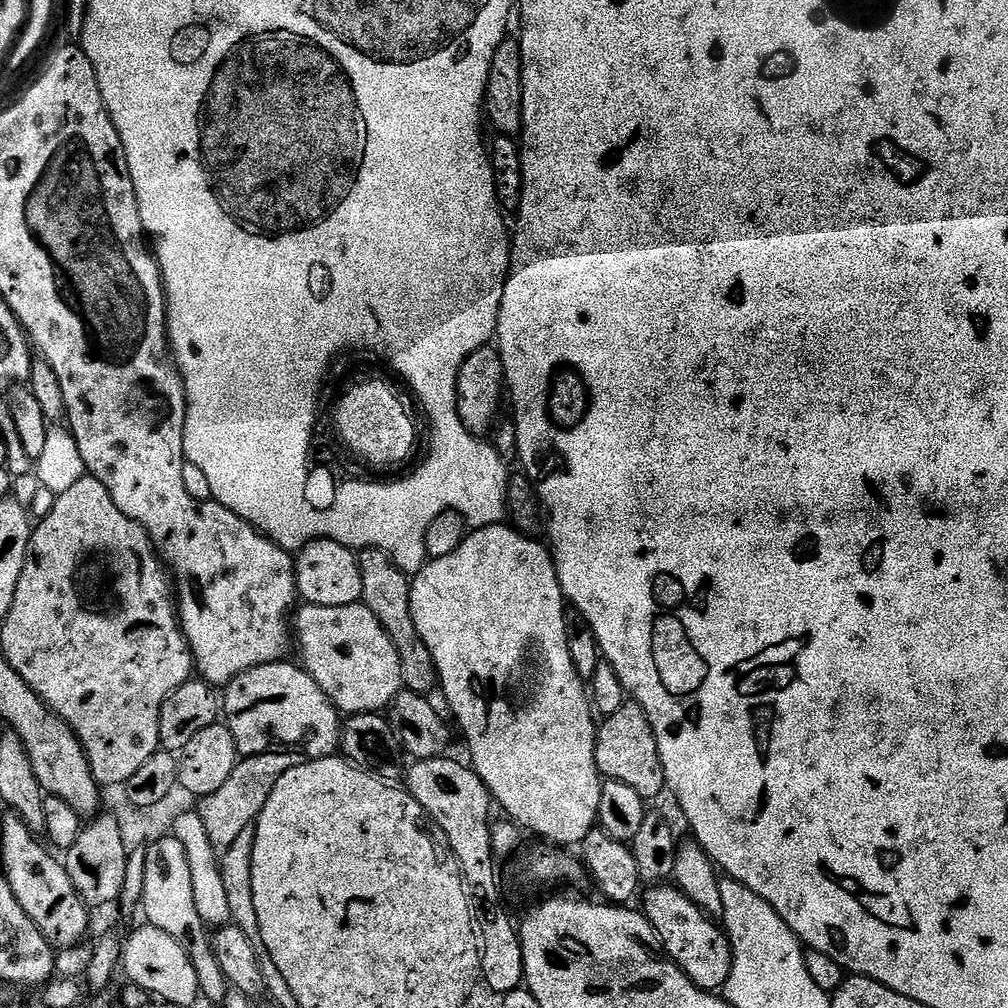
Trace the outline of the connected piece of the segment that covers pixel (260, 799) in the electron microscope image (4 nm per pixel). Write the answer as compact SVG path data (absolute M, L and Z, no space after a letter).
M273 750L263 752L260 756L243 757L237 763L234 774L226 778L225 784L219 790L214 790L214 794L199 801L198 813L216 853L223 854L230 850L230 846L237 841L238 834L246 827L255 825L262 806L266 806L266 798L270 798L270 790L274 790L278 778L282 778L286 770L298 766L301 762L301 753L296 750Z

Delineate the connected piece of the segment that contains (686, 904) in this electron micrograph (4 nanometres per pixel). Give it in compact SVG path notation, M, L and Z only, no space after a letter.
M652 886L647 891L643 893L642 911L652 923L670 959L696 983L697 988L710 993L723 989L732 969L732 944L723 927L716 925L715 928L713 917L690 902L690 898L686 898L686 894L675 886Z

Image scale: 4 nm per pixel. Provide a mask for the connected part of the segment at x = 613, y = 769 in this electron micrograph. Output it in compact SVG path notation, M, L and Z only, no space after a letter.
M625 702L618 714L603 717L596 733L596 765L604 780L626 782L626 786L646 802L665 795L664 767L658 754L658 742L642 705Z

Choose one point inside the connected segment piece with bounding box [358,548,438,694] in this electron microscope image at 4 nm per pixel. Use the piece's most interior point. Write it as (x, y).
(386, 588)

